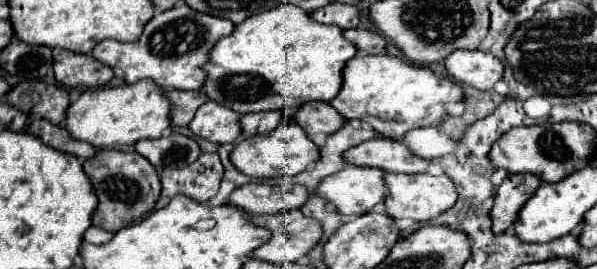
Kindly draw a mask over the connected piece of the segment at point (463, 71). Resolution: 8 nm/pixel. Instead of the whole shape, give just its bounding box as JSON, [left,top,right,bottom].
[444,50,504,90]

